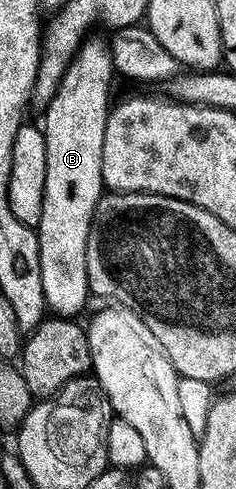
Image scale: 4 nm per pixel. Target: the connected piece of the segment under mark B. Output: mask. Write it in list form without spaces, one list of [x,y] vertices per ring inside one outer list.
[[[90,35],[83,40],[78,52],[70,61],[54,98],[44,106],[46,113],[46,150],[48,167],[44,175],[44,215],[36,230],[40,243],[40,279],[44,283],[44,299],[47,310],[56,317],[77,318],[78,312],[92,297],[88,279],[88,235],[90,224],[94,222],[94,213],[98,209],[98,200],[104,195],[102,184],[102,156],[104,155],[104,127],[112,108],[110,84],[116,79],[113,55],[109,44]]]

